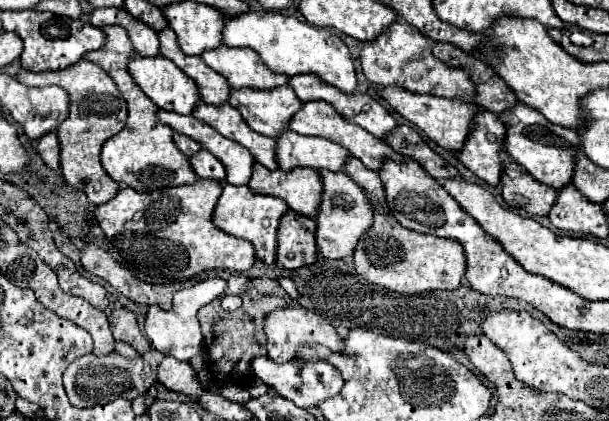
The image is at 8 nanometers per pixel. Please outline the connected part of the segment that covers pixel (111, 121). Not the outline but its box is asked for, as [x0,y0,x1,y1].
[16,60,128,204]

